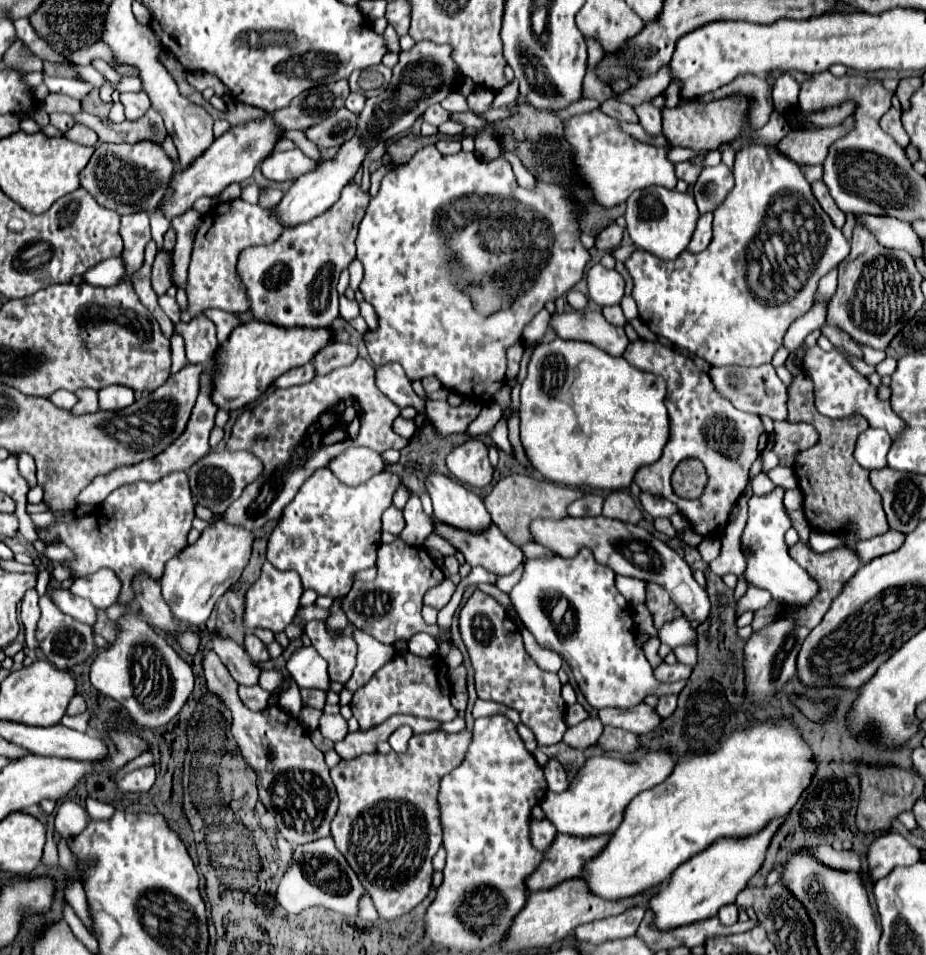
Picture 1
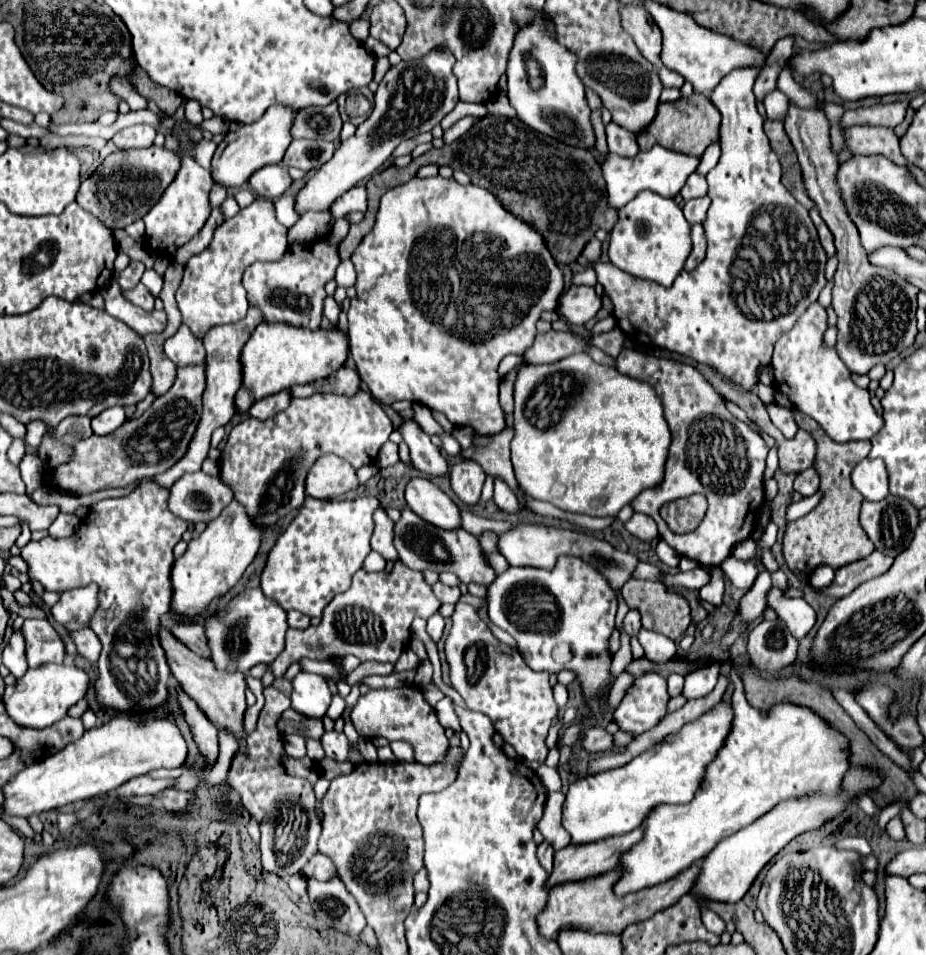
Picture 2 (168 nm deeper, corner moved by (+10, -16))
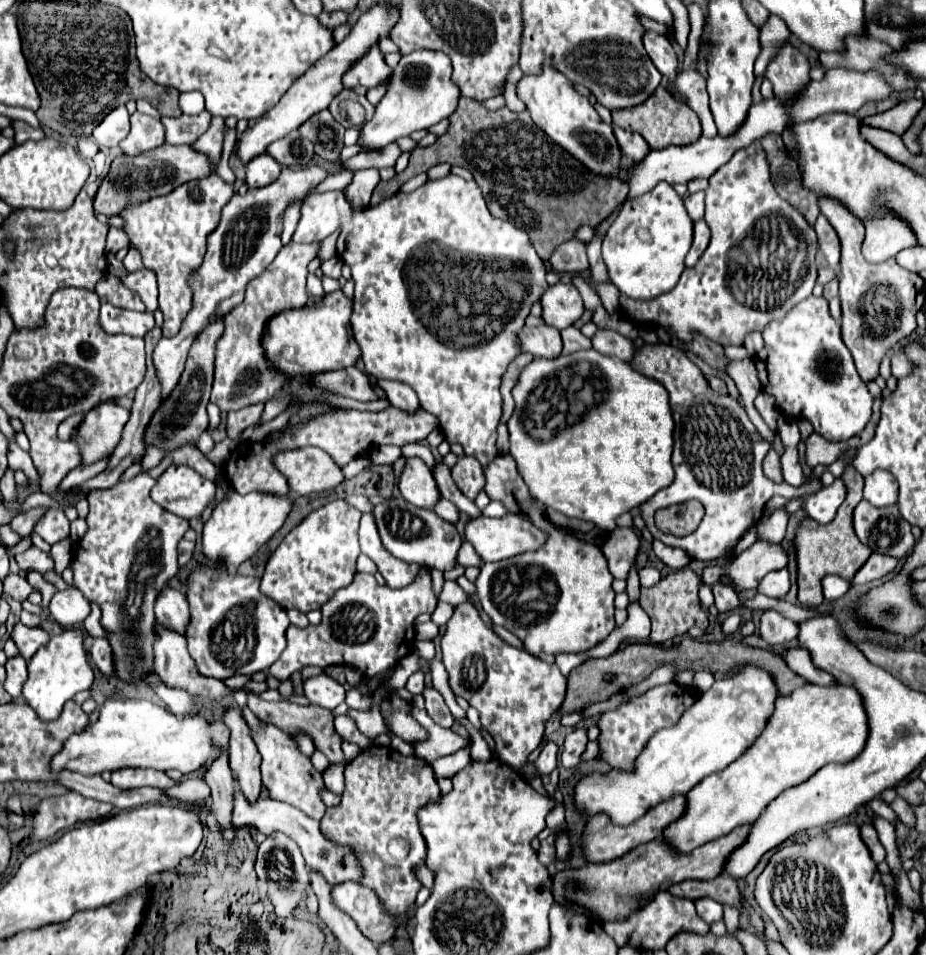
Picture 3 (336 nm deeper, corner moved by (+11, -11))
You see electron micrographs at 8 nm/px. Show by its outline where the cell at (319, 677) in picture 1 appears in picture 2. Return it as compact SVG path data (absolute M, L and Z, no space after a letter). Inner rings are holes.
M300 672L294 680L292 680L292 708L304 716L324 716L332 694L328 690L328 684L322 676L318 674L306 674Z

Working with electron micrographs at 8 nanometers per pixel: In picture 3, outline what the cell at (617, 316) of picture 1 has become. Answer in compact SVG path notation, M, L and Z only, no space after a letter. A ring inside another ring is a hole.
M597 331L593 341L593 349L605 355L615 355L619 359L623 359L625 363L631 363L633 355L635 355L635 345L631 339L615 333L615 331Z

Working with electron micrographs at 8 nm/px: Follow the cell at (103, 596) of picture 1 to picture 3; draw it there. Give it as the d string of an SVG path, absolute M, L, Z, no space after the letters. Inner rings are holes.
M69 587L67 591L57 591L53 595L49 611L59 625L75 627L81 625L83 619L89 615L89 601L79 589Z

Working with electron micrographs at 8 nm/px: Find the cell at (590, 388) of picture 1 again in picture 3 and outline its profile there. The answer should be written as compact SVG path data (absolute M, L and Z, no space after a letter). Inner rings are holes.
M595 349L587 351L577 351L571 355L561 355L559 359L533 359L525 369L523 375L519 377L519 383L513 389L513 399L515 399L515 411L513 417L507 421L509 429L509 439L511 439L511 455L517 461L517 467L523 475L523 481L527 483L531 495L541 501L545 507L555 509L567 517L591 521L597 529L601 531L613 531L615 529L615 519L633 507L643 505L647 499L651 499L657 491L669 487L675 479L673 465L671 465L671 451L673 451L673 417L671 417L671 407L669 407L669 395L661 387L659 381L641 375L635 371L631 365L623 363L615 355L601 355Z

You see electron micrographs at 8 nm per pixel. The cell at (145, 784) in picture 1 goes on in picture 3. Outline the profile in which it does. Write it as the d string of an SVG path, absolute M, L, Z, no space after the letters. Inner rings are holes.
M119 769L111 773L111 783L119 789L137 789L137 787L173 787L175 781L169 779L163 771L155 769Z

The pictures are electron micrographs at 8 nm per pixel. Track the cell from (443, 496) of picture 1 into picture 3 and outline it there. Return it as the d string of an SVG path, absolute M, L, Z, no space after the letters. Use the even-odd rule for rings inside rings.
M419 457L405 459L405 467L401 471L397 487L409 503L425 509L431 509L441 497L435 487L431 469Z

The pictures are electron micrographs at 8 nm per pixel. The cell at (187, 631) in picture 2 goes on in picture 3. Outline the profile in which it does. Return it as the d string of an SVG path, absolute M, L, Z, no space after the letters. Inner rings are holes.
M163 587L155 601L155 619L163 623L163 627L171 627L173 631L183 633L183 627L187 627L187 619L189 619L185 595L177 589Z

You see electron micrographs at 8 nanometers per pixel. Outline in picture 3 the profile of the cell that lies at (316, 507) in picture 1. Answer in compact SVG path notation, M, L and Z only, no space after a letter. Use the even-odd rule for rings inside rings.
M341 499L313 511L269 557L261 577L261 591L285 609L299 609L301 613L321 609L337 589L347 587L353 581L355 561L361 553L357 539L359 519L361 511L349 507Z

